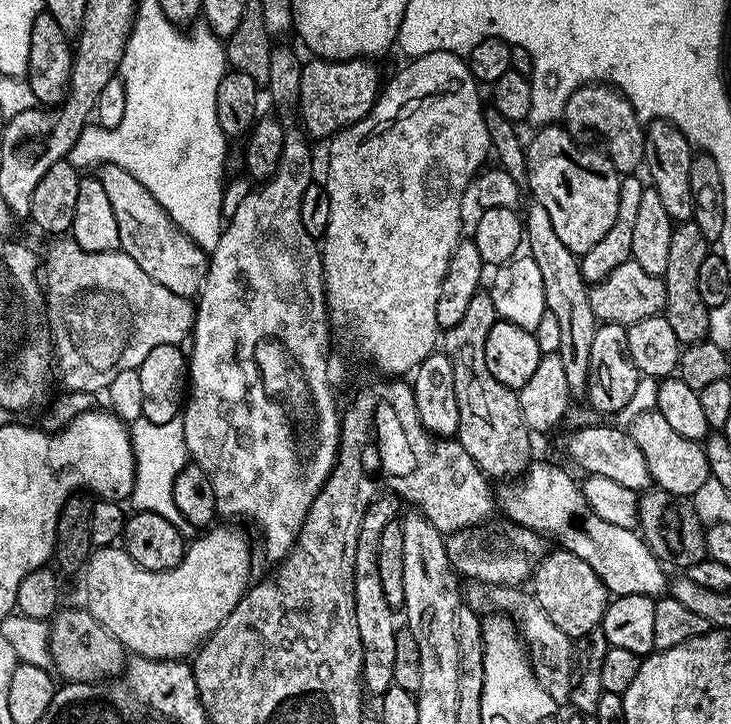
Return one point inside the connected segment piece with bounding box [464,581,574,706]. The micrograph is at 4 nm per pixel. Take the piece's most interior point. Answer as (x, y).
(549, 651)

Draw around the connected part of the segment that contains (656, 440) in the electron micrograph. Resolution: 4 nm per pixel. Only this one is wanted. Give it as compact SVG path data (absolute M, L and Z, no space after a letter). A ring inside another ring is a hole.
M660 412L639 413L631 424L630 434L638 450L642 450L642 458L646 458L646 466L652 475L652 484L659 491L690 498L700 489L702 482L710 479L703 443L682 438L682 434L671 428Z

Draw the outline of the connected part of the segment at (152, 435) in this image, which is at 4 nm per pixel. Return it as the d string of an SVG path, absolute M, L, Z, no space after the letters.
M141 418L131 421L130 435L132 438L132 453L136 459L136 481L130 493L131 507L138 512L153 512L162 514L170 523L181 523L178 506L174 506L174 478L190 462L184 421L180 418L164 418L161 424L155 424L155 419Z

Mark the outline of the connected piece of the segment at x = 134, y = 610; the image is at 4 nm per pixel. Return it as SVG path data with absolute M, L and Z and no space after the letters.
M212 526L207 529L196 541L187 545L184 557L178 562L178 566L174 566L170 570L165 572L155 572L154 570L146 570L140 568L138 562L134 562L130 558L130 554L125 552L123 547L120 546L109 546L106 548L98 548L93 551L92 555L88 557L87 564L82 569L82 577L84 576L84 596L88 599L86 604L86 610L91 614L92 617L99 622L110 634L114 634L114 638L118 638L118 642L126 649L129 653L145 656L151 660L179 660L187 657L187 652L191 653L193 649L197 647L201 642L208 639L212 633L218 630L218 626L222 626L222 622L227 618L232 611L234 606L238 606L238 602L244 593L248 591L250 587L250 579L248 575L252 572L252 552L248 549L248 540L239 532L239 527L228 526L232 528L216 528Z

